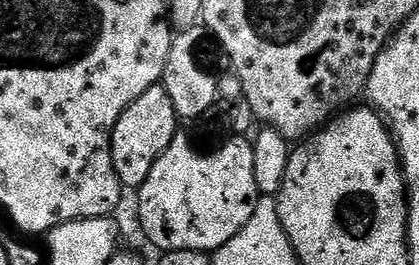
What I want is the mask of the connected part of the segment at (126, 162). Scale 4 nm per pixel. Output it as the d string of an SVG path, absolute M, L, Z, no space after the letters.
M160 84L149 88L125 112L121 112L121 120L111 133L111 155L113 156L113 168L117 172L117 180L128 191L138 191L140 186L149 180L149 172L153 172L153 164L157 164L159 157L169 148L169 144L175 139L181 130L181 119L177 108L173 108L173 100L169 92Z

